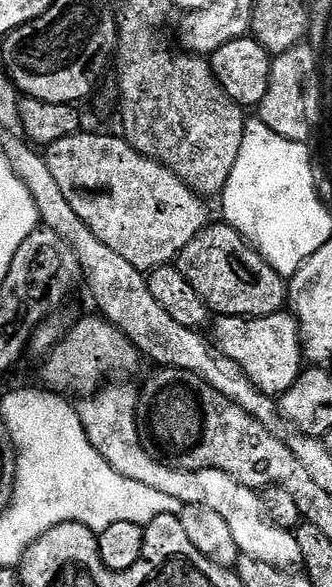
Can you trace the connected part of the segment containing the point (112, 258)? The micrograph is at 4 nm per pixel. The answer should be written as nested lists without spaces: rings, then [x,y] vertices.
[[[54,214],[46,226],[51,231],[55,230],[58,233],[56,235],[66,241],[68,246],[76,248],[77,259],[89,264],[86,270],[91,271],[90,282],[95,282],[89,297],[98,305],[97,313],[122,330],[124,336],[130,338],[140,353],[159,367],[187,370],[200,375],[212,388],[216,388],[226,398],[244,407],[253,418],[256,416],[256,408],[260,408],[262,414],[271,414],[276,409],[273,397],[262,394],[237,370],[225,364],[223,359],[211,350],[209,343],[206,344],[201,336],[196,334],[198,332],[191,327],[176,324],[176,320],[172,320],[172,316],[168,316],[168,312],[164,312],[164,308],[160,308],[156,300],[152,300],[140,278],[138,282],[139,275],[135,266],[128,264],[124,256],[112,252],[112,248],[104,245],[90,231],[88,224],[84,224],[84,220],[73,216],[67,219],[69,221],[65,221],[60,214]]]

